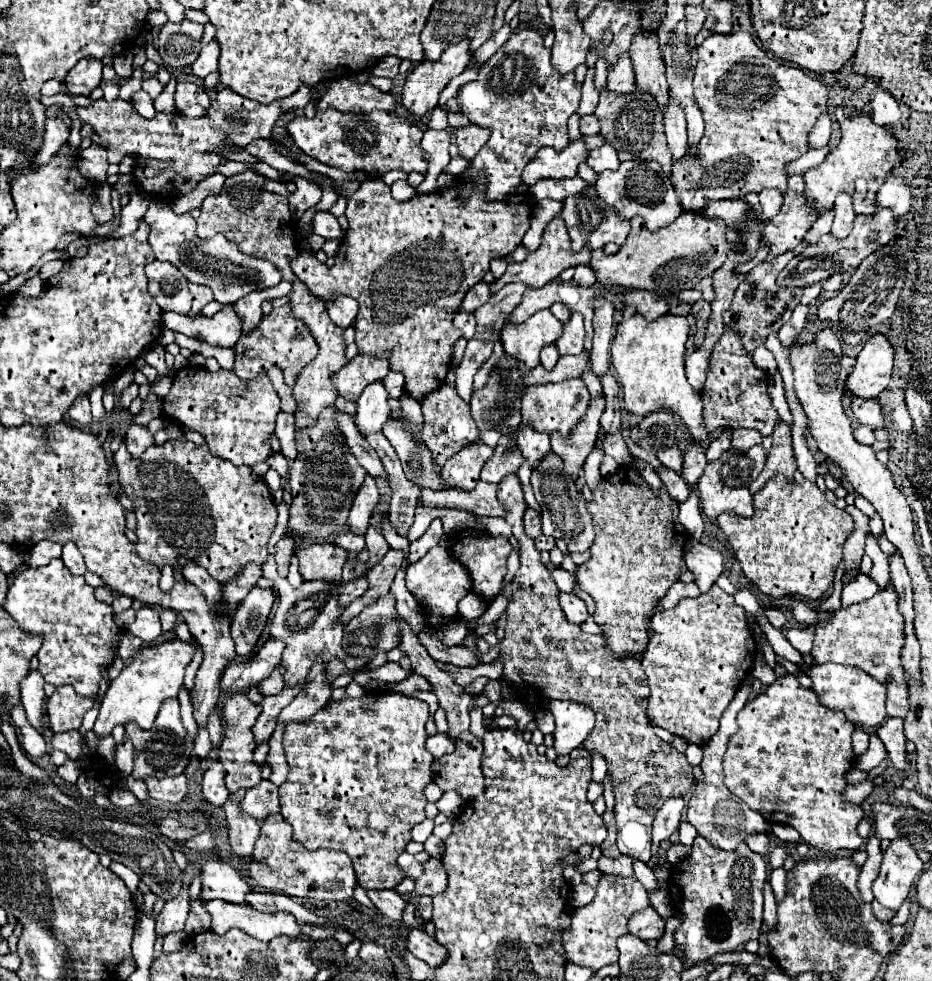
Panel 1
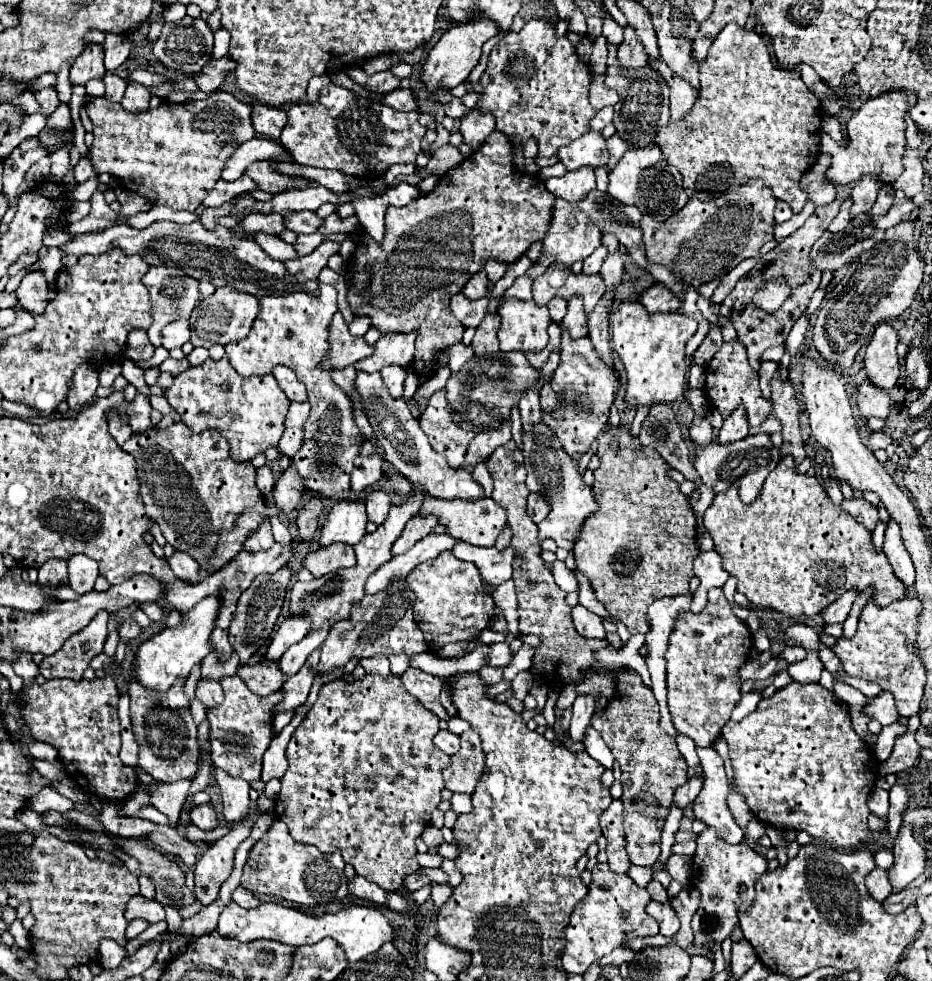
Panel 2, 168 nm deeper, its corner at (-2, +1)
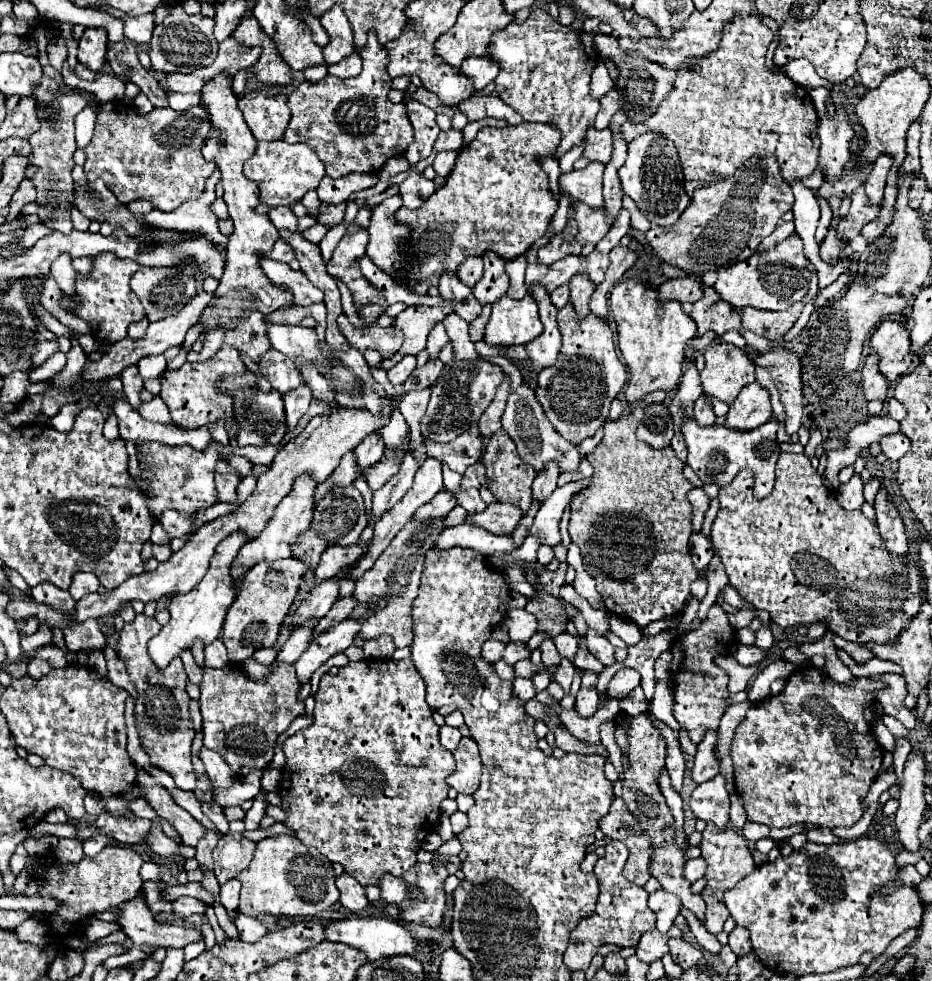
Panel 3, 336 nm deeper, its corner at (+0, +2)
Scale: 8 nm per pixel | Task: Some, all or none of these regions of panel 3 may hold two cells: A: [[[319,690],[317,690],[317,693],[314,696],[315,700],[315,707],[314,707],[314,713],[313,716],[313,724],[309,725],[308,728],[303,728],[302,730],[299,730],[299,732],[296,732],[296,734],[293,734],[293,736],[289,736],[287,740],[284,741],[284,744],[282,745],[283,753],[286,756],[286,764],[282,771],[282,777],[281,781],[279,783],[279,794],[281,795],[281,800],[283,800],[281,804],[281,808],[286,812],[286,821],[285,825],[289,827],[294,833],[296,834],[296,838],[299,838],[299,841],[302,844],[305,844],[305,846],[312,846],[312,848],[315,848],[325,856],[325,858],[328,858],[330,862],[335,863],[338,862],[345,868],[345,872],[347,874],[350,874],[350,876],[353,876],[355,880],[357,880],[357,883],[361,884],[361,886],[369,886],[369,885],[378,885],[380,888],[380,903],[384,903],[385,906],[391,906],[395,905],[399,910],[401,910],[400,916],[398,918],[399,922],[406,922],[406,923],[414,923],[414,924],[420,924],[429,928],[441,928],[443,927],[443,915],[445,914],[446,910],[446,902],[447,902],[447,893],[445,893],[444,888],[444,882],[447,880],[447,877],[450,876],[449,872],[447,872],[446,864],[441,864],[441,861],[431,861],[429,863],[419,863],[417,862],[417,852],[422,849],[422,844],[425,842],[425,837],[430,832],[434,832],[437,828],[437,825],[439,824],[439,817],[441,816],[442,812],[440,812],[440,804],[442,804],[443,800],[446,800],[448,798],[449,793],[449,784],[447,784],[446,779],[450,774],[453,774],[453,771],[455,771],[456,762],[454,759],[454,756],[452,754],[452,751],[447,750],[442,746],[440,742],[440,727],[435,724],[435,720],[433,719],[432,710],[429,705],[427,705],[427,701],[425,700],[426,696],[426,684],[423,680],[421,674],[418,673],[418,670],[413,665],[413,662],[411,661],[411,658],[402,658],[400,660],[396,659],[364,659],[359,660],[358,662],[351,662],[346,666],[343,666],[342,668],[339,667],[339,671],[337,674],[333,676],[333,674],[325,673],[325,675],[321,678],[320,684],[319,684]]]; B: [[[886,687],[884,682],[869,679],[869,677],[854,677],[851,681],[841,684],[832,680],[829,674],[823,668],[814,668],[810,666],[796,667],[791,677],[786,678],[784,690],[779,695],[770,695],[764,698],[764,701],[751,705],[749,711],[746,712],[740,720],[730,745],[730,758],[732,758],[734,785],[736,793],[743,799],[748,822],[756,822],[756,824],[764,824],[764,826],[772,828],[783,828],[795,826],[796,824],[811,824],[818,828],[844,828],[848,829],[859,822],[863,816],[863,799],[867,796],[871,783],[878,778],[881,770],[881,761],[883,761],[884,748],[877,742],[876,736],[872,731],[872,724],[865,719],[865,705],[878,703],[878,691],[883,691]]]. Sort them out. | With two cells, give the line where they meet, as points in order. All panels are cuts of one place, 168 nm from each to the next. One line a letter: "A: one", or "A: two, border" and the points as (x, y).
A: two, border (416, 861), (400, 875), (385, 873), (379, 879), (378, 884)
B: one

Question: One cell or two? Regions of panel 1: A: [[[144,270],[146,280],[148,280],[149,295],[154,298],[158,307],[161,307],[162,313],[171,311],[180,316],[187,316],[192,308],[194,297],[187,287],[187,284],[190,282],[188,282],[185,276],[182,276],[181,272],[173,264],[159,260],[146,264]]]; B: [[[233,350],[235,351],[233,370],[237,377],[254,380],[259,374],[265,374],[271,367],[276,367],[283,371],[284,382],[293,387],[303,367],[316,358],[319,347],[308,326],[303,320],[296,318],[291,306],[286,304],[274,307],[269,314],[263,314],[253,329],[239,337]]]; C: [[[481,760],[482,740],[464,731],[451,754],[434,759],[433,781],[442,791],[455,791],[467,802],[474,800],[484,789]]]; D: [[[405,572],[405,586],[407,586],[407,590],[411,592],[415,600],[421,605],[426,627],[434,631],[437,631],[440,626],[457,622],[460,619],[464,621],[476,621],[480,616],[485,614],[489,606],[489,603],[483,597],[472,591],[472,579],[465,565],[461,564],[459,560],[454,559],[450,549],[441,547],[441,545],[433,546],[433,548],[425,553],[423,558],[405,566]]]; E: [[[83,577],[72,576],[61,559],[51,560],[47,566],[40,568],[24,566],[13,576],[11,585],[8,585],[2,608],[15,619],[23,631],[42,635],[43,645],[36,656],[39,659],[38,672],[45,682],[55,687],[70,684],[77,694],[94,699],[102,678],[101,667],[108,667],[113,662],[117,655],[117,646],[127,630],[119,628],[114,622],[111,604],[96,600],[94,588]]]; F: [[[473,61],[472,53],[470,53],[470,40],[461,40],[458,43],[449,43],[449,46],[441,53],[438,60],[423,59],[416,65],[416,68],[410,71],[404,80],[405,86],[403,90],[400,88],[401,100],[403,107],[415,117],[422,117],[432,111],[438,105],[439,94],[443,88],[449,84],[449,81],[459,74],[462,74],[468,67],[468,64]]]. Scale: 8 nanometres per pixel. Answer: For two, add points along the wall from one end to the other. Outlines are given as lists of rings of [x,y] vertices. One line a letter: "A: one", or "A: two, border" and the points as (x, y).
A: one
B: one
C: one
D: two, border (471, 591), (457, 605), (457, 615), (460, 618)
E: one
F: one

